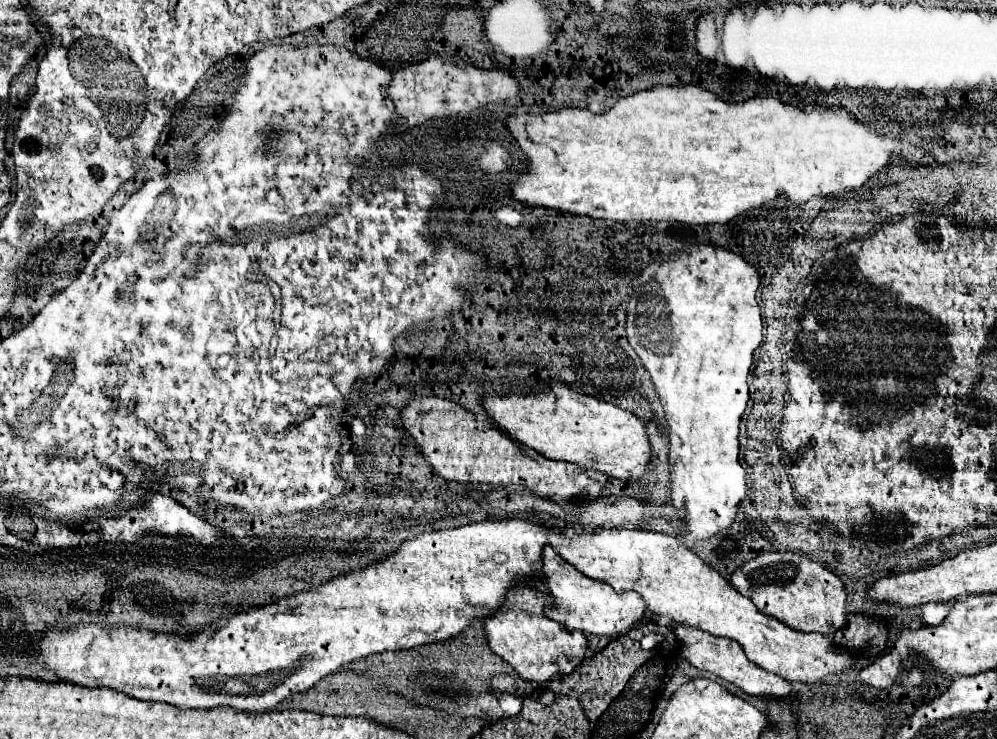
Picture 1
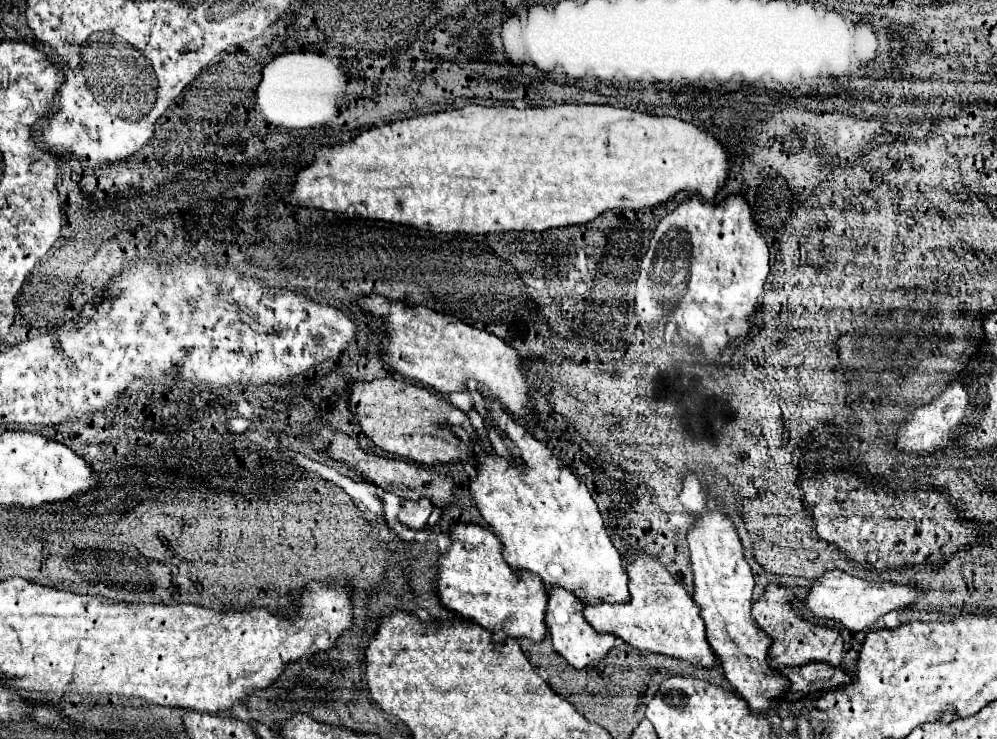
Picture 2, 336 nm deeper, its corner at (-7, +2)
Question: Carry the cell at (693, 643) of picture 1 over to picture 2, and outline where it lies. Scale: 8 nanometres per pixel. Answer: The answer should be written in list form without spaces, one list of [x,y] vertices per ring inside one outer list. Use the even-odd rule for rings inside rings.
[[[628,550],[624,554],[624,570],[630,580],[632,600],[628,604],[584,604],[584,618],[596,632],[608,632],[622,638],[626,644],[638,650],[652,650],[672,658],[688,660],[694,666],[708,668],[716,662],[712,648],[708,646],[704,620],[700,618],[700,606],[692,596],[674,580],[668,568],[646,554],[644,550]]]

